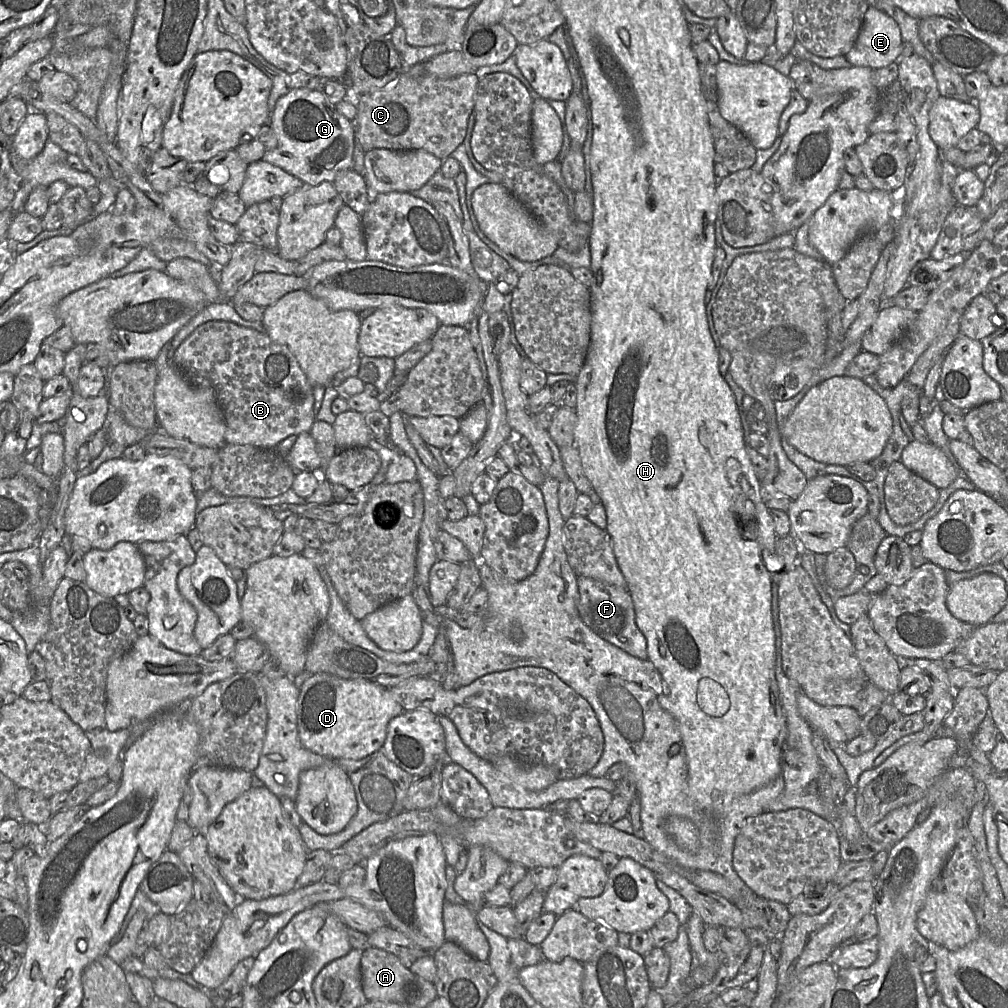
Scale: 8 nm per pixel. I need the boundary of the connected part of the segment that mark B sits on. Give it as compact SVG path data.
M209 321L198 326L182 342L173 354L172 363L190 383L208 386L215 391L226 423L226 444L276 449L285 438L310 432L316 421L313 386L292 352L286 346L273 342L265 332L228 321Z

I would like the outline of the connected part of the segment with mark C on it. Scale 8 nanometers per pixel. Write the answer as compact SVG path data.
M418 63L408 72L402 72L392 84L356 98L358 113L353 121L355 139L365 152L371 149L394 151L423 149L444 161L465 139L468 119L474 109L478 83L476 73L441 79L427 73L423 64Z

